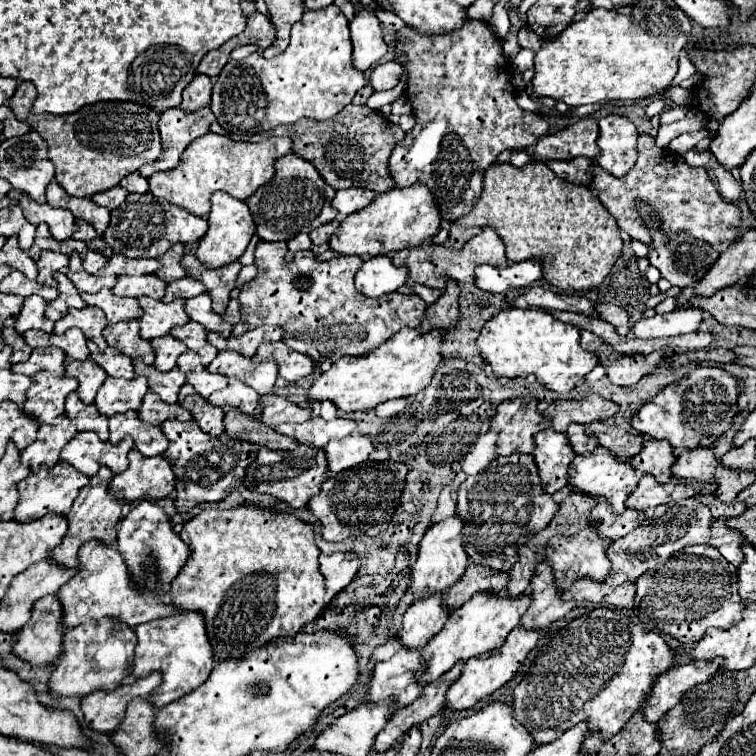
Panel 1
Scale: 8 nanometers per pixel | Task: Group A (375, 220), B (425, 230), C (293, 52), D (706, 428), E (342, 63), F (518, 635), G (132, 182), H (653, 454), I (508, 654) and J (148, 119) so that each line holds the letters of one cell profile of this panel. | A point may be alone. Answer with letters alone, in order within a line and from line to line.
A B
C E
D
F I
G
H
J

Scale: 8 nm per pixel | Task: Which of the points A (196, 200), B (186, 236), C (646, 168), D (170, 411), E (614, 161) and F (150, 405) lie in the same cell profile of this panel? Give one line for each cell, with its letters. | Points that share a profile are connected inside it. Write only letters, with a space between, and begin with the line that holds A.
A
B
C
D F
E

